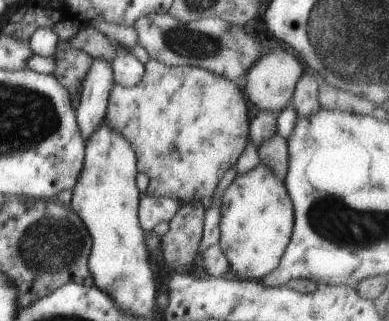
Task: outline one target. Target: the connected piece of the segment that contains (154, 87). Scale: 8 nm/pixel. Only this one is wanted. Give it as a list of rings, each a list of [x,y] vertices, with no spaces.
[[[152,59],[146,63],[144,76],[136,86],[124,88],[114,83],[108,97],[106,122],[112,130],[118,130],[129,140],[135,150],[137,172],[144,172],[149,178],[146,195],[168,198],[176,203],[181,200],[192,203],[214,195],[218,182],[237,162],[248,142],[251,119],[248,118],[248,102],[244,100],[245,92],[242,91],[236,81],[215,72],[190,65],[164,66]]]

